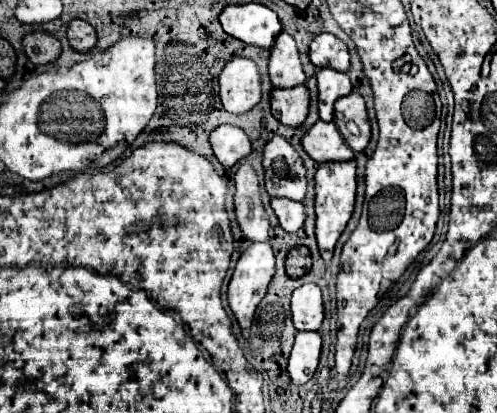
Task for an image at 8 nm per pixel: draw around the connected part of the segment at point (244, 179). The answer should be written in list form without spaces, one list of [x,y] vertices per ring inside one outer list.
[[[241,164],[235,172],[235,218],[245,234],[253,242],[267,242],[269,218],[261,204],[259,180],[249,164]]]

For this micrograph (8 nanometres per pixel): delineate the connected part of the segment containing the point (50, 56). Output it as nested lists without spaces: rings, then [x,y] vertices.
[[[29,32],[23,36],[23,50],[33,64],[49,64],[59,58],[61,44],[49,32]]]

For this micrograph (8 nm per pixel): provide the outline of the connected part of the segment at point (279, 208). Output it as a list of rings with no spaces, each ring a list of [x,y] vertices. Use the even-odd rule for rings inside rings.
[[[271,198],[271,208],[285,232],[297,232],[305,222],[305,208],[301,202],[287,198]]]

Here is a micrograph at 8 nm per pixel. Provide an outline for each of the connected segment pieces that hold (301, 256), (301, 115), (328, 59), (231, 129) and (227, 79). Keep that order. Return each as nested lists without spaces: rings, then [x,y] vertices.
[[[295,246],[295,248],[287,254],[287,276],[291,276],[291,278],[301,278],[303,274],[307,274],[309,268],[311,268],[309,248],[305,248],[305,246]]]
[[[305,86],[273,88],[271,114],[285,126],[301,126],[309,112],[309,90]]]
[[[317,34],[309,48],[309,60],[317,68],[335,68],[339,72],[347,72],[349,68],[349,50],[347,46],[335,38],[333,34]]]
[[[219,126],[211,132],[209,144],[213,148],[215,158],[225,166],[231,168],[241,158],[251,152],[251,142],[247,134],[237,126]]]
[[[235,56],[219,74],[219,98],[227,112],[249,112],[261,100],[261,78],[253,60]]]

